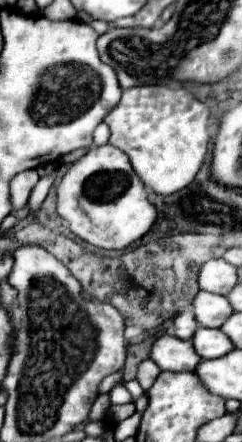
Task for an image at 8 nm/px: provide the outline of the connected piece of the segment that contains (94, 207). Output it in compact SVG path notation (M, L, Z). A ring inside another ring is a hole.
M112 144L92 146L70 166L58 186L58 214L84 242L104 250L124 250L140 240L156 222L158 210L150 204L142 180L134 174L128 156Z

